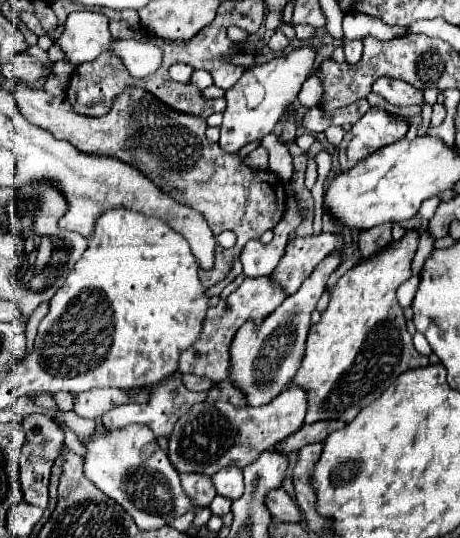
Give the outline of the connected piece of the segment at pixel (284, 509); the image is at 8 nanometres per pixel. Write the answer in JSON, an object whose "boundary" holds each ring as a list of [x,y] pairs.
{"boundary":[[[283,488],[271,490],[267,494],[267,508],[271,512],[271,516],[279,518],[281,522],[301,522],[301,512],[299,506],[289,498],[289,494]]]}

